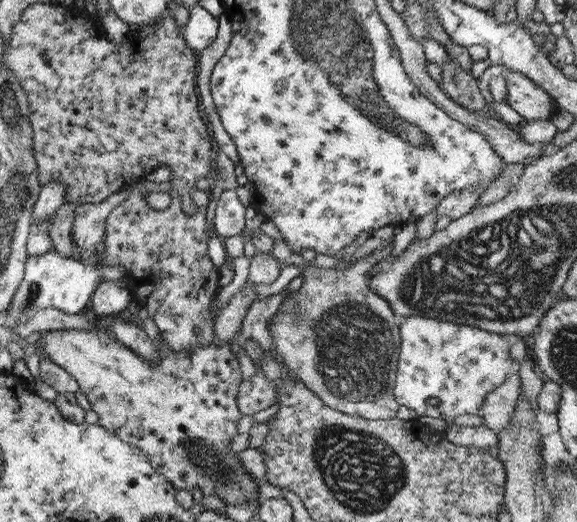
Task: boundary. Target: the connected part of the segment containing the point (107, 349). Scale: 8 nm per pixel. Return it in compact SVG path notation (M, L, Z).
M109 328L40 332L40 339L32 348L42 350L52 364L62 368L75 380L90 410L96 413L98 425L115 434L122 442L141 450L150 467L175 489L192 492L194 488L199 488L202 497L215 496L225 505L257 498L256 484L259 480L254 480L244 472L242 464L238 462L237 452L229 447L237 434L236 422L243 416L236 406L236 393L243 379L240 377L233 343L220 342L220 338L213 335L212 342L206 346L172 354L161 342L157 349L156 366L122 346Z

